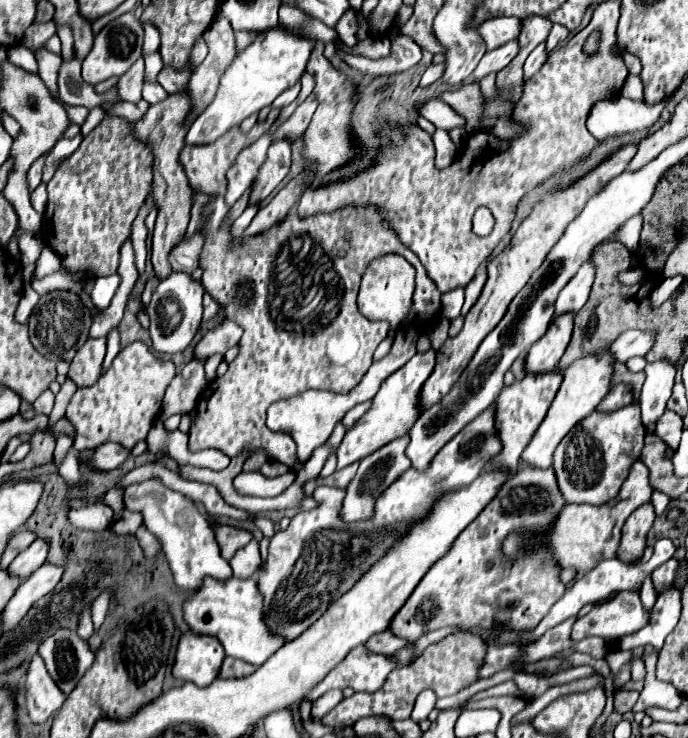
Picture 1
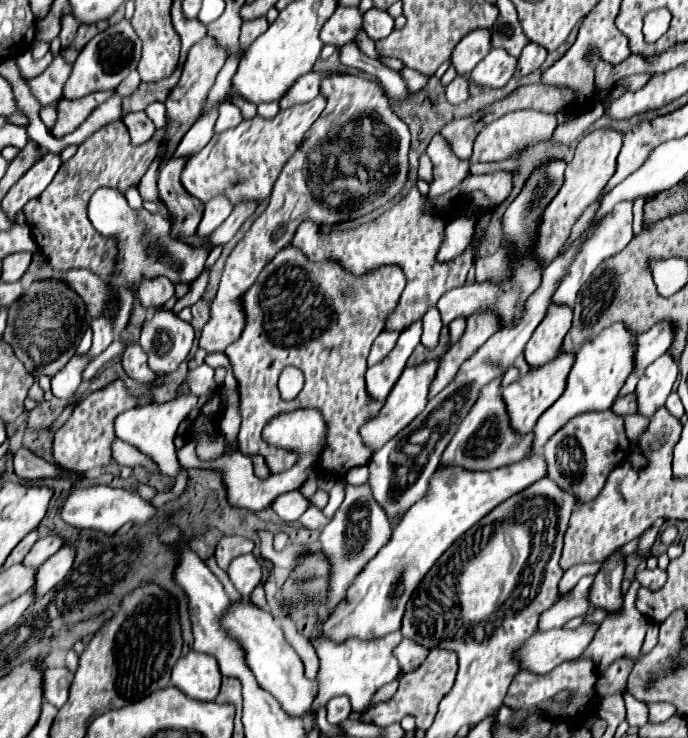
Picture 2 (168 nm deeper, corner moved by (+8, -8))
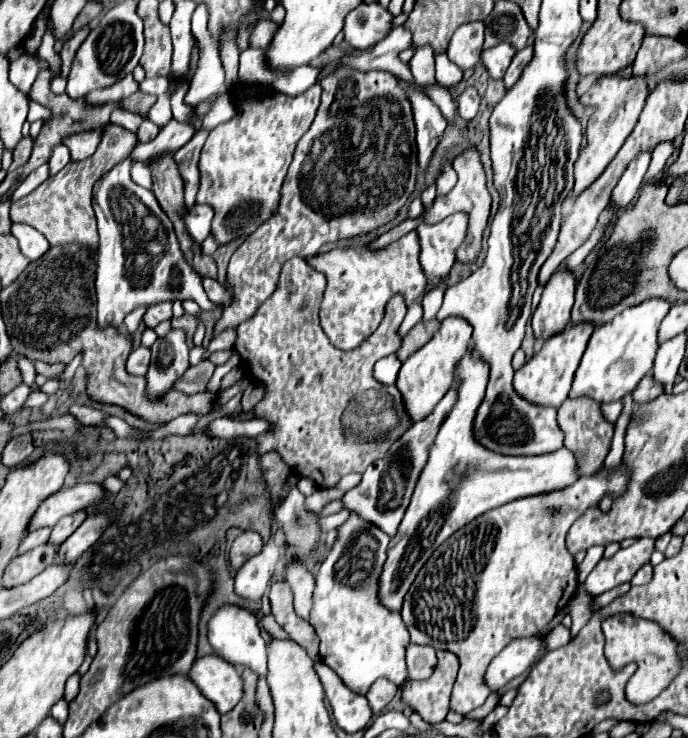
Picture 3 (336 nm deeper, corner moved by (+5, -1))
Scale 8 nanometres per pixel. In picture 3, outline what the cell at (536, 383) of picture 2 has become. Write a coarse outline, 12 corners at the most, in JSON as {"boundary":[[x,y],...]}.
{"boundary":[[569,324],[513,378],[533,404],[559,408],[591,324]]}

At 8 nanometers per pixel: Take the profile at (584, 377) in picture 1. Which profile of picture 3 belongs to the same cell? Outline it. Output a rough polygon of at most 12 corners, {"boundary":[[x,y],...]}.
{"boundary":[[665,300],[593,330],[569,398],[617,402],[653,368]]}

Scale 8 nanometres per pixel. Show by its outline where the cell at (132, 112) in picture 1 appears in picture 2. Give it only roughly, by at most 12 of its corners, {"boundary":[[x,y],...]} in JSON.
{"boundary":[[130,113],[122,121],[134,145],[144,145],[156,135],[146,113]]}

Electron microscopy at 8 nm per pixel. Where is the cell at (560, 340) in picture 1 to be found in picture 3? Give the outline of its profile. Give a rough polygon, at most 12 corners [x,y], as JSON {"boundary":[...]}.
{"boundary":[[555,272],[533,312],[545,342],[563,332],[573,308],[575,276]]}

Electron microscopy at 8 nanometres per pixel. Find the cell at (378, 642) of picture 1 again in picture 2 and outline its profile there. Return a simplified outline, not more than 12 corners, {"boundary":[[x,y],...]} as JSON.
{"boundary":[[404,639],[394,651],[404,673],[416,671],[428,649]]}

